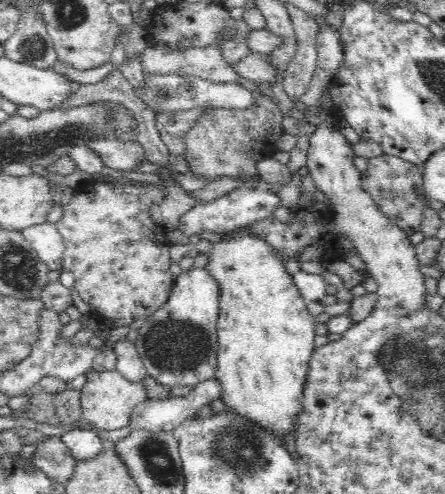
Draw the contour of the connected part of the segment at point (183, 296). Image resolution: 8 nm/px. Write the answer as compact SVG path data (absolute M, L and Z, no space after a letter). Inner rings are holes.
M190 268L175 279L174 288L165 306L156 310L150 320L146 320L137 330L138 337L134 342L147 376L156 383L174 387L196 387L200 382L212 379L217 374L217 324L220 316L220 285L205 269Z

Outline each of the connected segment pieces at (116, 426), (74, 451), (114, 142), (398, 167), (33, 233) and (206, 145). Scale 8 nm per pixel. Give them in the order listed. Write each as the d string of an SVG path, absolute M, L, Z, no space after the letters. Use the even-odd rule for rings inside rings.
M115 369L110 372L95 372L90 370L87 374L87 383L81 389L81 416L90 422L91 426L98 430L120 430L130 425L130 416L134 408L148 399L146 388L142 383L132 383Z
M72 429L61 436L61 441L68 447L70 454L78 460L92 460L108 446L95 431Z
M111 136L90 139L87 145L103 160L105 166L116 170L134 172L134 167L146 161L143 146Z
M382 153L373 159L368 159L367 169L362 172L362 187L372 195L374 203L380 207L382 214L398 224L403 232L411 235L421 232L421 220L426 203L417 197L416 188L423 181L422 166L412 164L408 160L402 160L398 156Z
M49 221L35 224L22 229L21 234L38 254L42 263L52 271L62 271L62 258L64 258L66 246L56 224Z
M256 91L255 103L250 108L213 108L206 111L185 134L187 166L194 175L208 179L220 177L242 178L244 187L258 186L257 164L265 156L277 151L276 143L282 136L284 116L276 103Z

